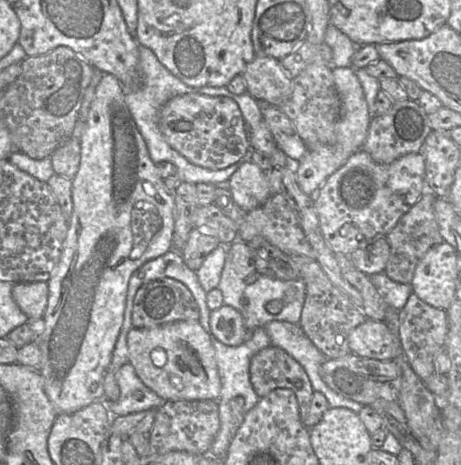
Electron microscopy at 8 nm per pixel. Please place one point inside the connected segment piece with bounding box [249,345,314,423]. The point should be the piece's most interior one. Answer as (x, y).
(271, 368)

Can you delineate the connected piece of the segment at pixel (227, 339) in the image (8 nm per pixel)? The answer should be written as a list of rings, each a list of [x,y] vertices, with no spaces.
[[[225,304],[211,311],[210,327],[213,335],[228,346],[239,346],[249,335],[242,314]]]

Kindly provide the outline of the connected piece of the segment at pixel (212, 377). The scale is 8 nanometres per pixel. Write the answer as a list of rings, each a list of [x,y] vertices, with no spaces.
[[[175,321],[151,328],[132,328],[127,335],[128,363],[131,364],[143,384],[164,400],[214,400],[217,401],[221,393],[221,380],[218,373],[216,352],[210,336],[199,321]]]

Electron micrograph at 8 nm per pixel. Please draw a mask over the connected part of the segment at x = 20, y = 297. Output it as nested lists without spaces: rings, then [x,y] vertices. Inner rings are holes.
[[[16,283],[12,289],[12,297],[28,319],[43,318],[48,303],[48,283]]]

